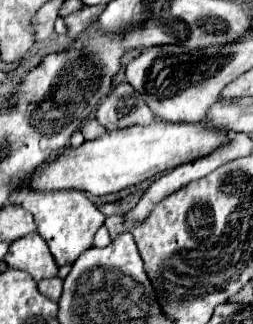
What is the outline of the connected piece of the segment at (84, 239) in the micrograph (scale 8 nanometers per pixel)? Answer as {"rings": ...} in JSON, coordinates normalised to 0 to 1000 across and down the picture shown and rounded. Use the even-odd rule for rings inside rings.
{"rings":[[[126,590],[87,620],[87,639],[134,664],[142,713],[158,719],[158,731],[182,738],[229,824],[285,818],[332,775],[348,775],[364,762],[379,713],[411,694],[419,676],[324,590],[213,590],[213,596]]]}

